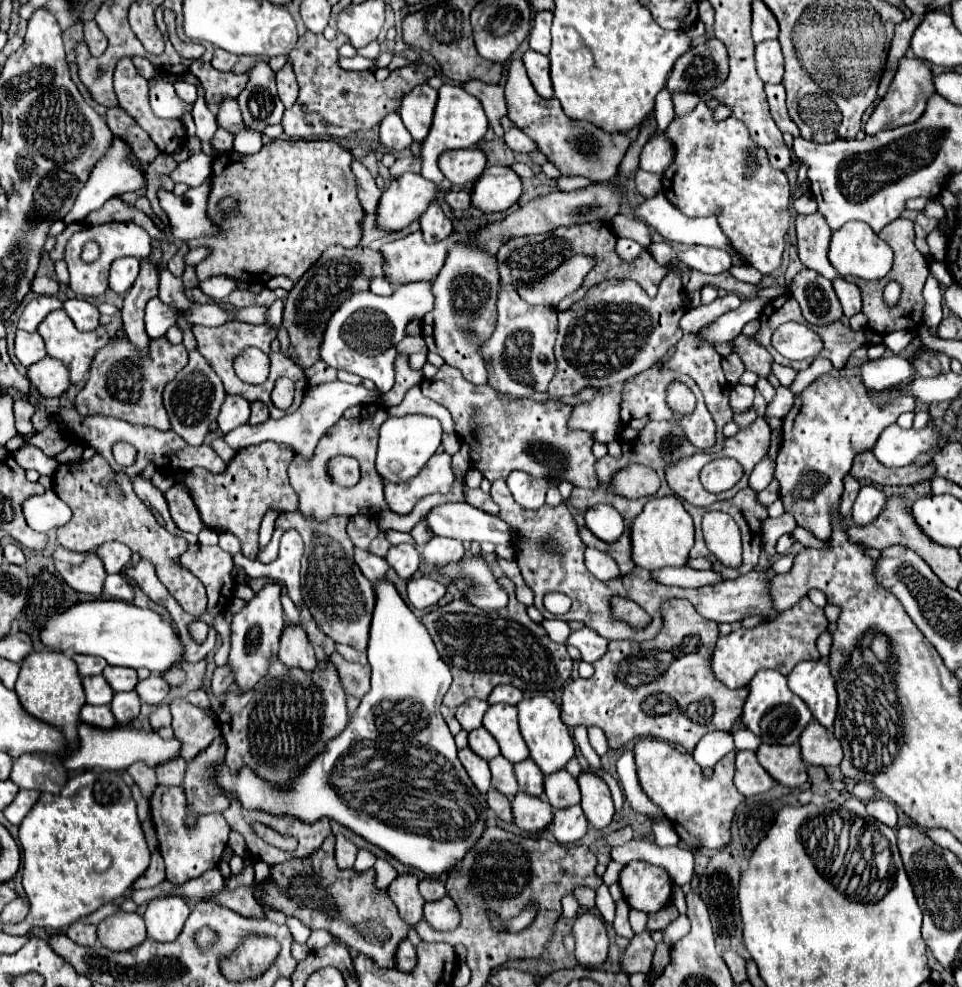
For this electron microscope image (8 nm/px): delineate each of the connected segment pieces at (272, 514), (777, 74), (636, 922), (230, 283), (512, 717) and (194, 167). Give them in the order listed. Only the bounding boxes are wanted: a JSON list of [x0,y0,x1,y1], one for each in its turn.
[[259,509,279,547],[755,41,783,83],[629,907,647,933],[199,275,237,301],[483,703,529,763],[169,155,213,187]]

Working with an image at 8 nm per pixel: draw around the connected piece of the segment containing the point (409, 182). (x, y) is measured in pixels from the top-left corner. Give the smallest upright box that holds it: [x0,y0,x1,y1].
[377,173,457,231]

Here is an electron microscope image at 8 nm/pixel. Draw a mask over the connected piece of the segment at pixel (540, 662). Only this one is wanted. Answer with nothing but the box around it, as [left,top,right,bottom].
[423,577,573,709]

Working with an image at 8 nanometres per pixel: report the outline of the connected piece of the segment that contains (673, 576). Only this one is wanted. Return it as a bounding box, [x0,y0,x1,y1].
[651,565,721,587]

